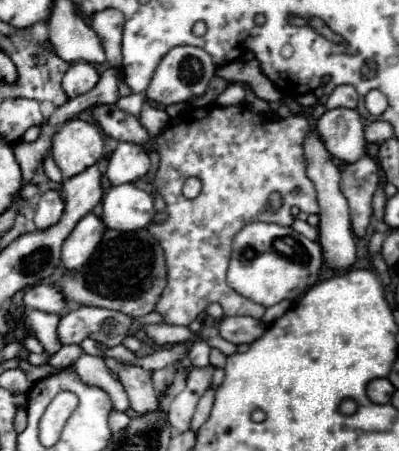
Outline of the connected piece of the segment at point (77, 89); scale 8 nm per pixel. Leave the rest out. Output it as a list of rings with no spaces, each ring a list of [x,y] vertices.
[[[78,61],[74,63],[66,75],[64,75],[64,81],[62,81],[62,87],[66,91],[66,95],[70,99],[82,95],[82,93],[88,93],[96,83],[98,83],[100,75],[98,71],[94,69],[92,63],[86,63],[86,61]]]

